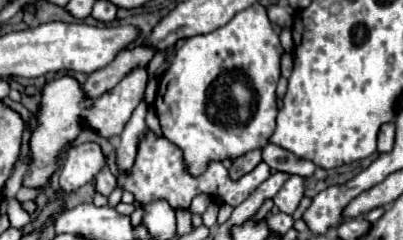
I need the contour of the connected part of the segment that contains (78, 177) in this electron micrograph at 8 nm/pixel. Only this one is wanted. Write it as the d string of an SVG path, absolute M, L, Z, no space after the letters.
M85 143L71 147L59 173L59 187L65 193L75 193L79 187L89 183L105 165L105 155L97 143Z

